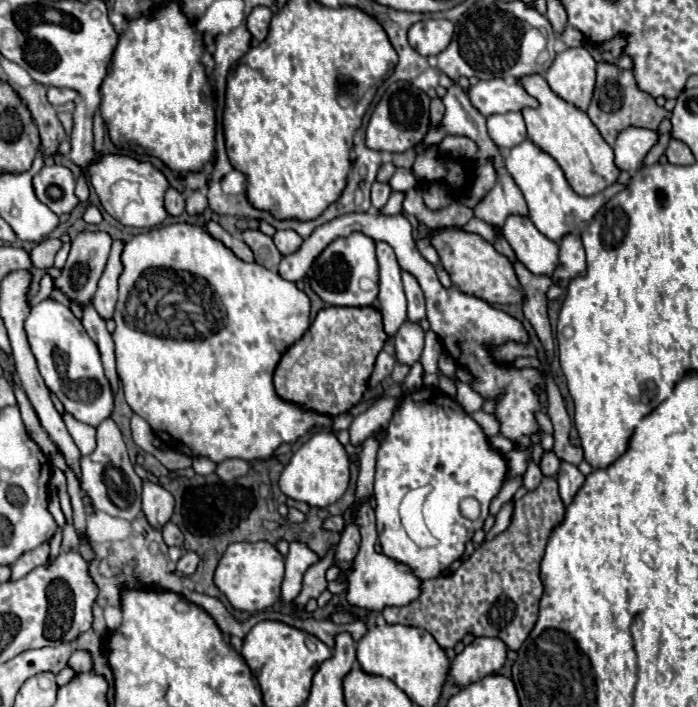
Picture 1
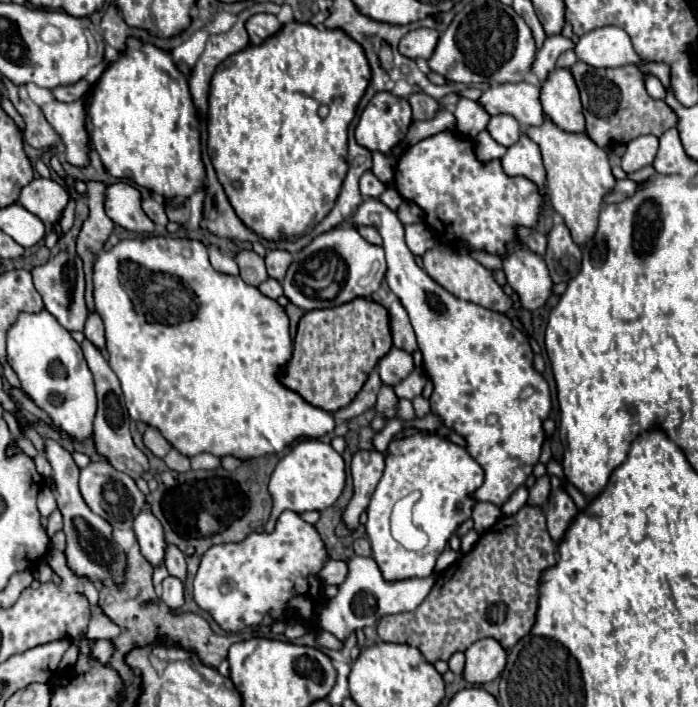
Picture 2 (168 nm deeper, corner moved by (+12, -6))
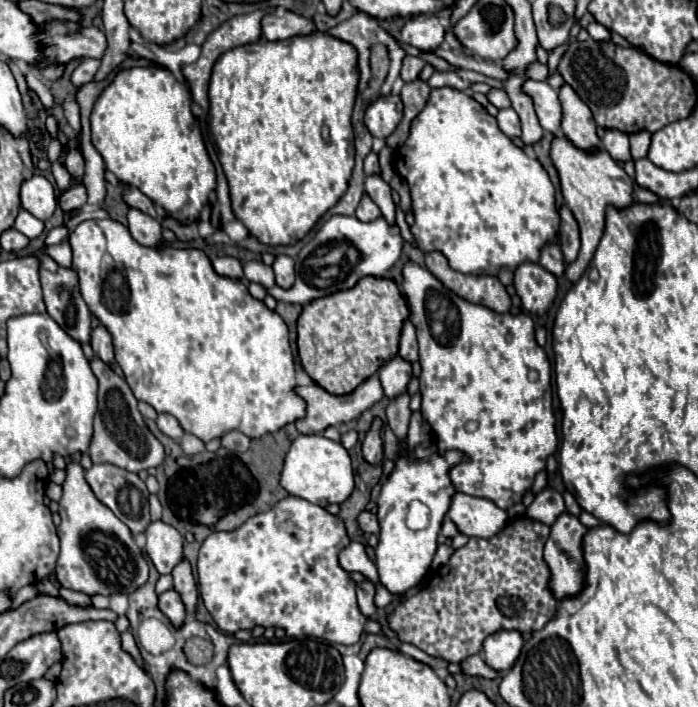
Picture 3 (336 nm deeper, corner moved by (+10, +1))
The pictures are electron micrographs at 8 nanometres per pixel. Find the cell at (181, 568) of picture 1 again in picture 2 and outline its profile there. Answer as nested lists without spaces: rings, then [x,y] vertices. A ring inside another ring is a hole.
[[[168,575],[162,581],[162,601],[170,609],[178,609],[184,603],[184,583],[182,583],[182,579]]]

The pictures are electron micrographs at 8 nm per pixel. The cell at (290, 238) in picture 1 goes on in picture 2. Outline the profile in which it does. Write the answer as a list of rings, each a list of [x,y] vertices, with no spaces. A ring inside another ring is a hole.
[[[272,249],[266,253],[266,267],[268,267],[268,275],[282,281],[284,279],[284,273],[288,269],[292,261],[292,255],[284,249]]]

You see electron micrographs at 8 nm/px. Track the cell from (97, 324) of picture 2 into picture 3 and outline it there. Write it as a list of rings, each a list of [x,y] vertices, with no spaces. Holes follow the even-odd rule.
[[[98,326],[92,330],[92,350],[94,354],[106,362],[110,368],[114,368],[114,350],[112,350],[112,338],[110,334],[106,332],[104,326]]]

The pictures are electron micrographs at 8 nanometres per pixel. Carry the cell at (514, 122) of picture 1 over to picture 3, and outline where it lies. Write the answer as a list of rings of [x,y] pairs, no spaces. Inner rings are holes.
[[[504,108],[498,112],[496,116],[500,130],[508,136],[508,138],[518,138],[520,136],[520,118],[516,114],[514,108]]]

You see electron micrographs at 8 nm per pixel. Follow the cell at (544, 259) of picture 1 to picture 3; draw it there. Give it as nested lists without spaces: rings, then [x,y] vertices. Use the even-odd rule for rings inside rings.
[[[522,264],[514,272],[514,288],[522,306],[532,314],[544,314],[558,292],[556,276],[538,264]]]

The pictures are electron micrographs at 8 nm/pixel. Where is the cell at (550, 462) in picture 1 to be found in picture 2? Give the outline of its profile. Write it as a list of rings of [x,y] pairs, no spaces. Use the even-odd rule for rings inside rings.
[[[542,475],[536,479],[536,483],[530,489],[528,505],[544,505],[548,501],[548,493],[550,493],[550,477]]]

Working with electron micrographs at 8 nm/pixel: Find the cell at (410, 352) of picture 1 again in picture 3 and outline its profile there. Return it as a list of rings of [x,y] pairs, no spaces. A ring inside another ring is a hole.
[[[394,356],[390,362],[386,362],[378,370],[378,378],[380,378],[380,384],[384,388],[386,398],[392,400],[392,398],[406,392],[406,386],[412,378],[412,366],[406,360],[402,360],[400,356]]]

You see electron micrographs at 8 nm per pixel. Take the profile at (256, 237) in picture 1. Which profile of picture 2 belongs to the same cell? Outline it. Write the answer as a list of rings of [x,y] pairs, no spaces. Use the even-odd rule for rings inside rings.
[[[242,249],[238,255],[236,255],[236,263],[240,267],[240,277],[248,283],[248,285],[260,285],[268,273],[266,273],[266,265],[264,265],[264,259],[254,253],[252,249]]]

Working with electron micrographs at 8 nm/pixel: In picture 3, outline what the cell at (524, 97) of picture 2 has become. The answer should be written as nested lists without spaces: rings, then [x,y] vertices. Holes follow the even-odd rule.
[[[526,80],[522,90],[532,96],[540,126],[552,134],[558,134],[562,122],[562,106],[558,100],[558,90],[554,90],[548,82],[536,80]]]

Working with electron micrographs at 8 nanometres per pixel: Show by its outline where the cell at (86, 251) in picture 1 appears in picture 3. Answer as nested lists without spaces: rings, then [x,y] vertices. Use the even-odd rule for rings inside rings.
[[[42,254],[40,256],[40,280],[42,280],[42,290],[44,290],[44,304],[46,304],[46,312],[50,314],[50,318],[68,334],[72,336],[76,342],[84,344],[90,342],[90,332],[92,332],[92,316],[90,310],[78,290],[78,278],[74,274],[74,270],[70,268],[62,268],[58,266],[50,256]]]

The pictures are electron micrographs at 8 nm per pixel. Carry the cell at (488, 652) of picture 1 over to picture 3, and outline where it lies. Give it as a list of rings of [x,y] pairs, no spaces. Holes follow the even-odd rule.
[[[500,630],[484,640],[484,662],[498,670],[506,672],[514,666],[524,646],[524,638],[518,630]]]

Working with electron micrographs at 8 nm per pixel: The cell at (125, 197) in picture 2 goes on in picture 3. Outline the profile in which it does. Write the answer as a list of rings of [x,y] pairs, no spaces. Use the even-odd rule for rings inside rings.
[[[140,210],[128,212],[128,228],[136,242],[142,246],[162,246],[162,226],[158,220],[150,218],[148,214],[142,214]]]

